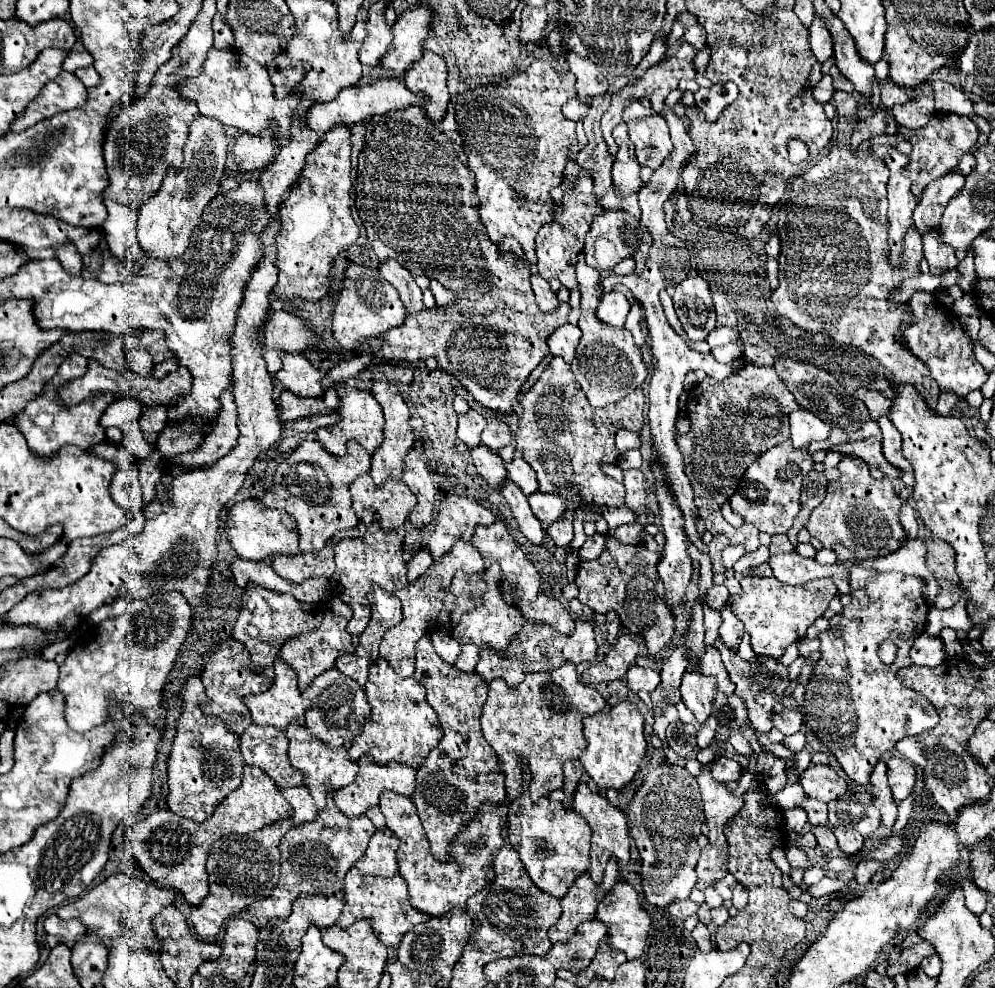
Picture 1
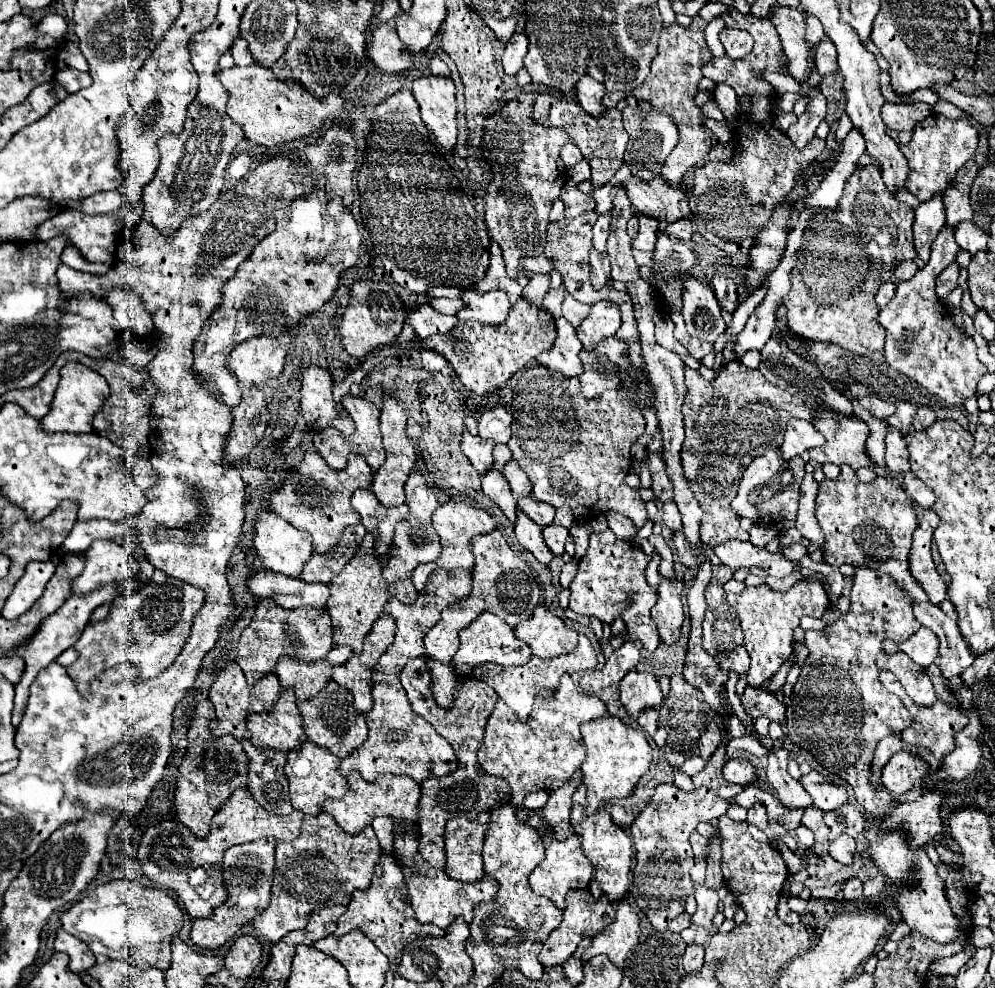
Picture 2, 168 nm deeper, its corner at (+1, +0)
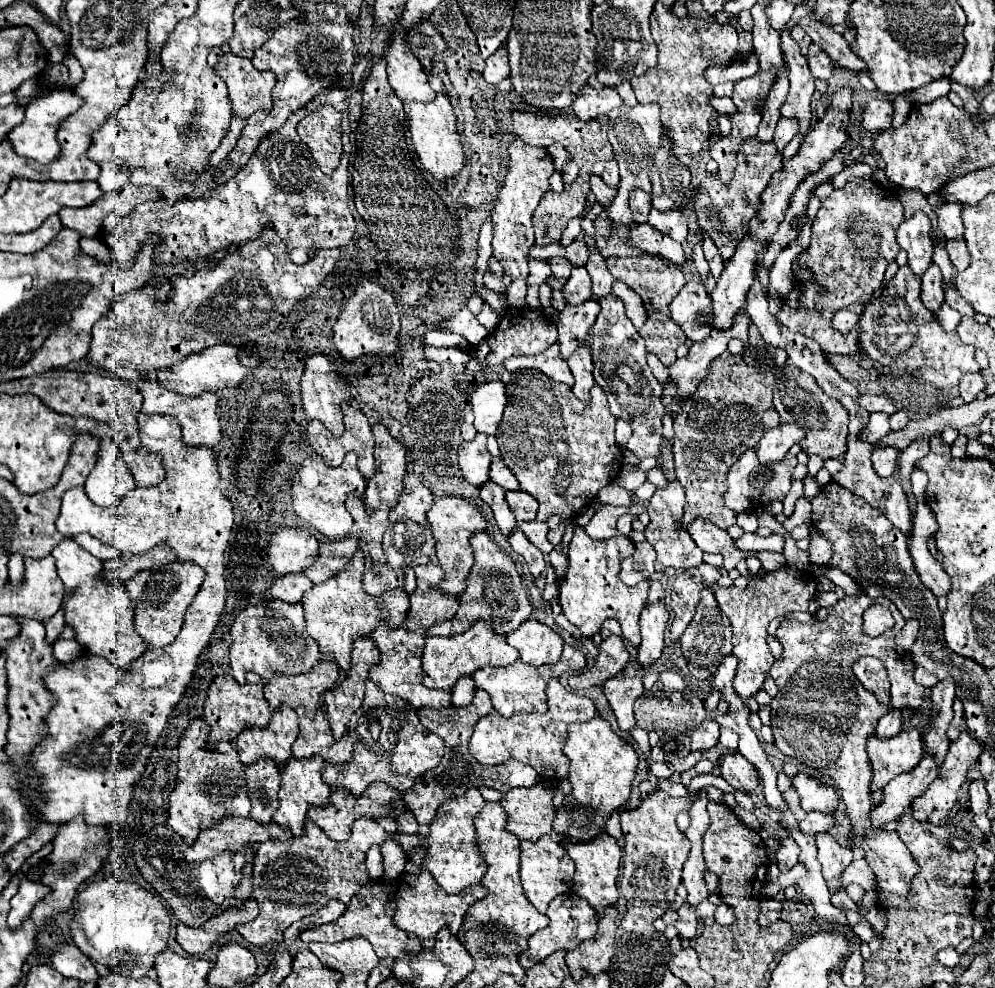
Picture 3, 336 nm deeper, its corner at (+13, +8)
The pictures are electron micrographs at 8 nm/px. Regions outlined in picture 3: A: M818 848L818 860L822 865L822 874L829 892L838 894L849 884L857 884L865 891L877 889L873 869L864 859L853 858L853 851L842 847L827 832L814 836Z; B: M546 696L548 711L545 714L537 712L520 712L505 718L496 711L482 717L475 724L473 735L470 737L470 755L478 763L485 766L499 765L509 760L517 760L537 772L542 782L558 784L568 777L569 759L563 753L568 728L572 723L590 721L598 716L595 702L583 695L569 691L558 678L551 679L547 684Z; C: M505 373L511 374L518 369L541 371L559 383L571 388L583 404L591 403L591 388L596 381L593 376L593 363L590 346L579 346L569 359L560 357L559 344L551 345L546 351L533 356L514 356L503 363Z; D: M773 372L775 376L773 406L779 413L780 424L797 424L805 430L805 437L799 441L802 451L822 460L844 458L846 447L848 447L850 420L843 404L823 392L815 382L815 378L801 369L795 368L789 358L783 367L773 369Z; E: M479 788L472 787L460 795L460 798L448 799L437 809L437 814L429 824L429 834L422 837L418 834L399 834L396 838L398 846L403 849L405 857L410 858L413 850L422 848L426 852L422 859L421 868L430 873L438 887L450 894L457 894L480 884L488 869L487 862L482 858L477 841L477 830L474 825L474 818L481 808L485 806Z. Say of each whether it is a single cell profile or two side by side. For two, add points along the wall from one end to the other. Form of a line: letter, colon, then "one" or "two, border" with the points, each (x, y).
A: two, border (854, 860), (842, 871), (841, 883), (844, 886)
B: one
C: two, border (566, 359), (568, 368), (574, 378), (571, 388)
D: one
E: one

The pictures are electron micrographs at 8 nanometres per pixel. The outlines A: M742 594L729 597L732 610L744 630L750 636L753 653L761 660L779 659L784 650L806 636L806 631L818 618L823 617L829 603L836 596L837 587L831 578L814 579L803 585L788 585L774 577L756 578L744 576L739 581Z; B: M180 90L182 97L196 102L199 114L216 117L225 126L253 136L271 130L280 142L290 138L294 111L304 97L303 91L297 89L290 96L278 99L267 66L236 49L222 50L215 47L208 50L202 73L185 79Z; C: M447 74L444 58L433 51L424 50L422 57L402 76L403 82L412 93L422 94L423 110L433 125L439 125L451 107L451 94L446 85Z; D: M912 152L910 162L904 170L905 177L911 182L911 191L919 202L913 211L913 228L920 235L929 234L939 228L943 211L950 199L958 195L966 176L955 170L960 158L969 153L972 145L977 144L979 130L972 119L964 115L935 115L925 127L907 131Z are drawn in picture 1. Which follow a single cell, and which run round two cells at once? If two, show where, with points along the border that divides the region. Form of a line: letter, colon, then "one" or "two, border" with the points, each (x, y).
A: one
B: one
C: one
D: two, border (955, 170), (935, 178), (922, 191), (920, 198)

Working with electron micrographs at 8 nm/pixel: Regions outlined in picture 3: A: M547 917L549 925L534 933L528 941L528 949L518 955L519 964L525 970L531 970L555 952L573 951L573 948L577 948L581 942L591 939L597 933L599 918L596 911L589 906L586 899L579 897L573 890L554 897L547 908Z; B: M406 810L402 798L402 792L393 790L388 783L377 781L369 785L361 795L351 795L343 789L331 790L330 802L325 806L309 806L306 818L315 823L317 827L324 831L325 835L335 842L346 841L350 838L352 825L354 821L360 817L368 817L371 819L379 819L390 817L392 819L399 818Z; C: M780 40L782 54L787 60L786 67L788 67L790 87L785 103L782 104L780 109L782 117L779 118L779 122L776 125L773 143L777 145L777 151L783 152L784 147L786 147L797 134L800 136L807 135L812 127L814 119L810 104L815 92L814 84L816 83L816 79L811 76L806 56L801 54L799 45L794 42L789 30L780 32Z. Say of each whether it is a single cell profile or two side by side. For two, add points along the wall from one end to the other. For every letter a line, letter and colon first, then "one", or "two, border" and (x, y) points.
A: one
B: one
C: two, border (782, 116), (793, 118), (797, 122), (798, 133)

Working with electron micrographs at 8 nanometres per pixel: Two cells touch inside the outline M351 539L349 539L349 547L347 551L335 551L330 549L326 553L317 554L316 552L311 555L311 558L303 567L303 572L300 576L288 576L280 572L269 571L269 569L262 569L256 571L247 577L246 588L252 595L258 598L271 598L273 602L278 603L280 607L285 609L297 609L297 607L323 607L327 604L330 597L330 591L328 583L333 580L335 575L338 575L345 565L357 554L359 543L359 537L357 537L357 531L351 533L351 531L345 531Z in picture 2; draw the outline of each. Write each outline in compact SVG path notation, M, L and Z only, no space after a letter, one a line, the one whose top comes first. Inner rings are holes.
M345 531L351 539L349 539L349 547L347 551L335 551L330 549L326 553L317 554L316 552L311 555L311 558L303 567L303 572L300 574L305 583L330 583L335 575L338 575L345 565L357 554L359 543L359 537L357 537L357 531L351 533L351 531Z
M262 569L247 577L246 588L258 598L271 598L285 609L323 607L330 597L328 584L305 583L298 576Z

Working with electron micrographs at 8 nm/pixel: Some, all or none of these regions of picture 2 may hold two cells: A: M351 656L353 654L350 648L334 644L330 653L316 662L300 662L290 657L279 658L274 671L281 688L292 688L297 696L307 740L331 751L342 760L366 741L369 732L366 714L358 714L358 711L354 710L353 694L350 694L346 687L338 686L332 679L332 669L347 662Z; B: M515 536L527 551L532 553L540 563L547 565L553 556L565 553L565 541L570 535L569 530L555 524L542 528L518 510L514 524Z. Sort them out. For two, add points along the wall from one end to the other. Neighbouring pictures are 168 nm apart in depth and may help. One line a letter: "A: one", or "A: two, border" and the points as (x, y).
A: two, border (331, 677), (313, 697), (298, 702)
B: two, border (542, 528), (542, 538), (553, 555)

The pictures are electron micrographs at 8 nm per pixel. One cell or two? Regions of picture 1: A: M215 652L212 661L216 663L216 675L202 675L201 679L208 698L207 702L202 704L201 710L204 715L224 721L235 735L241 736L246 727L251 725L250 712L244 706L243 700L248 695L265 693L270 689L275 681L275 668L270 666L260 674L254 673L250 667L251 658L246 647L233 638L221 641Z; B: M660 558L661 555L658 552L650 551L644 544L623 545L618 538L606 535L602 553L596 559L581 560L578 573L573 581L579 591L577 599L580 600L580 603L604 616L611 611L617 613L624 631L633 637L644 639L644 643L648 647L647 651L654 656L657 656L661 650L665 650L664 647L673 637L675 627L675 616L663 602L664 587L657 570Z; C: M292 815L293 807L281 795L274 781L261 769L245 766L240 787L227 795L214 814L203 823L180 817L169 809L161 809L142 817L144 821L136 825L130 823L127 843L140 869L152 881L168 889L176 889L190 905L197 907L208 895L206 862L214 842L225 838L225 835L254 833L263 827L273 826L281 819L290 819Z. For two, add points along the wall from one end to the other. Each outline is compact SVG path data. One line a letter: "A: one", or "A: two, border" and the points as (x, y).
A: one
B: one
C: one

